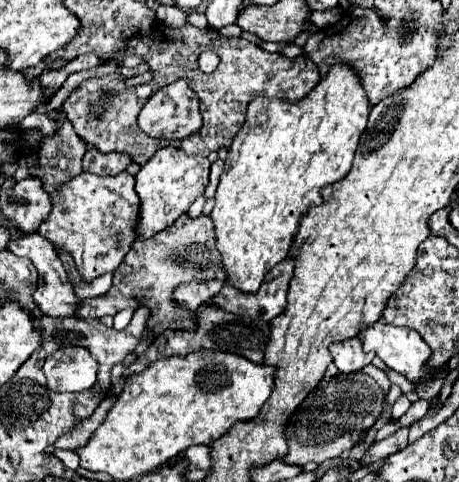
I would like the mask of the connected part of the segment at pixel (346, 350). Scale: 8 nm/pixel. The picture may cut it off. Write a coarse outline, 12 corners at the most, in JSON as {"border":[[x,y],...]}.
{"border":[[361,339],[333,343],[333,363],[341,373],[369,365],[375,353],[361,349]]}

